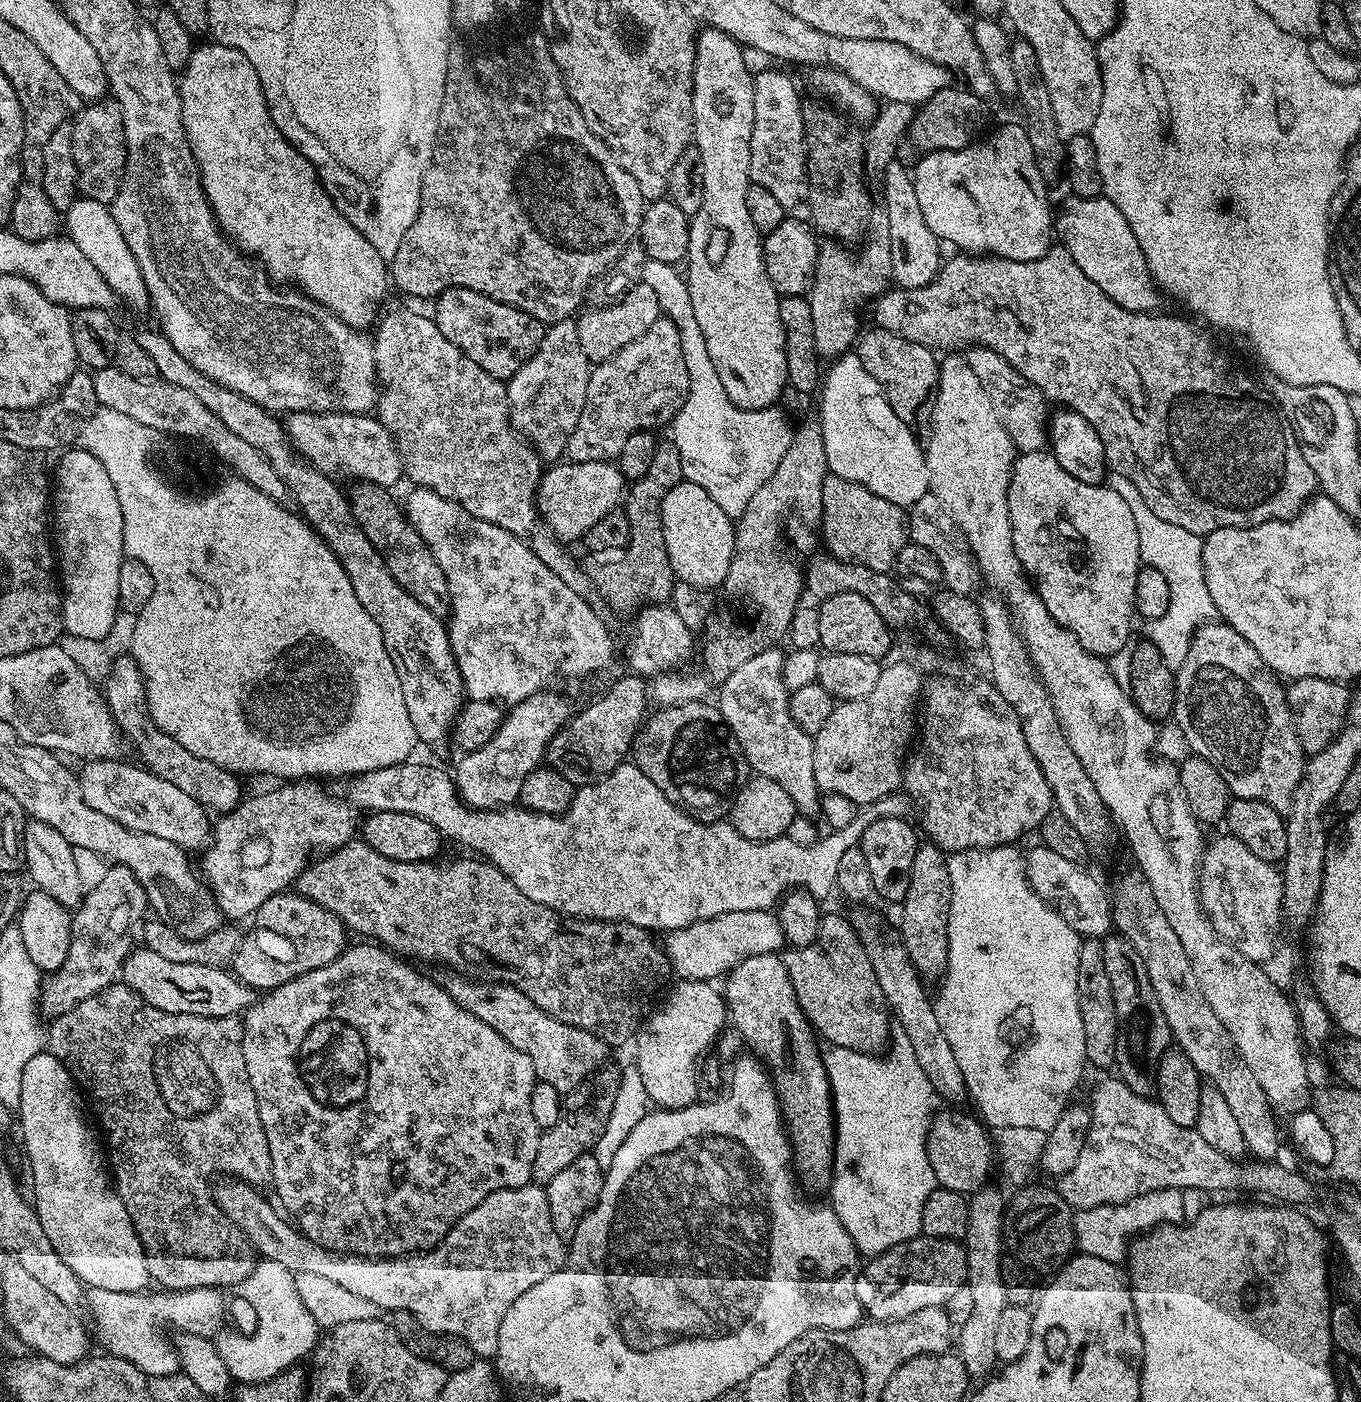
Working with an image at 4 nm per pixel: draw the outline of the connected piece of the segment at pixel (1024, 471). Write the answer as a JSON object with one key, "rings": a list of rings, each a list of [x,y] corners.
{"rings":[[[1045,450],[1017,455],[1012,464],[1012,477],[1008,487],[1008,505],[1010,506],[1010,526],[1014,538],[1014,554],[1018,554],[1018,562],[1022,562],[1024,571],[1028,573],[1036,592],[1046,606],[1046,610],[1050,610],[1050,614],[1062,627],[1073,632],[1076,635],[1076,641],[1090,654],[1107,658],[1118,650],[1122,650],[1122,646],[1130,643],[1128,635],[1132,632],[1132,620],[1134,621],[1136,611],[1134,582],[1138,578],[1138,570],[1142,567],[1140,547],[1138,546],[1138,526],[1134,526],[1134,514],[1130,514],[1130,506],[1126,506],[1122,494],[1118,494],[1113,488],[1107,486],[1078,482],[1078,478],[1066,474],[1066,470],[1062,470],[1062,466],[1058,466],[1058,458],[1054,458],[1051,451]]]}

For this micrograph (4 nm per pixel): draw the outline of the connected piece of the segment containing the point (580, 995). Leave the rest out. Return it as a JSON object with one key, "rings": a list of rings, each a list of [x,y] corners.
{"rings":[[[353,838],[349,844],[313,859],[297,877],[294,888],[301,896],[333,912],[345,928],[361,932],[361,937],[379,942],[393,953],[406,958],[421,956],[436,964],[449,964],[460,974],[475,974],[489,982],[514,986],[534,1006],[558,1018],[558,1022],[601,1036],[609,1046],[631,1041],[640,1031],[652,995],[670,976],[668,953],[656,945],[657,937],[642,926],[617,920],[581,920],[579,916],[564,916],[550,906],[530,902],[502,870],[483,859],[470,859],[474,860],[456,860],[448,865],[398,862],[378,854],[363,839]]]}

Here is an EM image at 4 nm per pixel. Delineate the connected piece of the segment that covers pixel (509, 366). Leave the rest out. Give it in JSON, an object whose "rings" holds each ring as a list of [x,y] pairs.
{"rings":[[[447,288],[445,292],[441,292],[439,296],[435,297],[435,301],[435,321],[438,330],[442,330],[442,334],[446,334],[446,338],[450,338],[450,342],[454,342],[454,346],[462,349],[471,360],[478,362],[478,366],[482,366],[482,370],[486,370],[500,380],[507,381],[512,377],[536,353],[538,346],[544,340],[545,325],[539,324],[530,314],[509,304],[498,302],[481,292],[465,288]]]}

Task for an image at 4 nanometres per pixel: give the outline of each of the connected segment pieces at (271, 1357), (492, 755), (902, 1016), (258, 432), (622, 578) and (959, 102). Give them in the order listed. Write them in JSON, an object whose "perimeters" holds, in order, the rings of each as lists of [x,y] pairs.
{"perimeters":[[[[261,1259],[255,1272],[244,1281],[242,1291],[252,1303],[260,1325],[249,1336],[225,1331],[215,1337],[214,1343],[233,1381],[241,1385],[261,1384],[293,1367],[300,1358],[305,1359],[319,1344],[322,1330],[298,1295],[295,1275],[279,1262]]],[[[556,690],[539,692],[511,705],[490,742],[459,757],[460,765],[454,771],[456,790],[469,808],[503,810],[519,801],[522,782],[545,759],[548,744],[570,719],[568,700],[558,693]]],[[[868,916],[855,917],[854,924],[857,929],[863,930],[864,949],[868,952],[870,966],[874,966],[874,974],[878,974],[878,986],[882,986],[882,994],[891,1015],[895,1023],[896,1020],[900,1023],[897,1024],[899,1031],[910,1038],[910,1046],[914,1046],[914,1058],[918,1058],[918,1066],[926,1070],[926,1078],[930,1078],[937,1097],[944,1099],[945,1096],[948,1100],[965,1099],[964,1075],[958,1066],[958,1058],[954,1058],[950,1042],[946,1042],[942,1026],[938,1026],[933,1001],[924,993],[922,977],[914,970],[903,944],[896,938],[883,940],[878,929],[868,928],[872,924]]],[[[159,330],[137,331],[135,338],[138,346],[142,346],[142,350],[146,350],[146,354],[150,354],[150,358],[154,358],[154,366],[158,366],[159,379],[190,390],[190,394],[195,394],[202,402],[202,406],[206,406],[206,410],[214,410],[214,414],[218,414],[218,418],[222,418],[222,423],[229,430],[234,430],[234,434],[238,434],[238,438],[250,442],[250,446],[258,446],[258,450],[262,450],[262,454],[266,454],[266,458],[270,458],[270,466],[274,466],[274,470],[278,470],[278,478],[284,480],[284,485],[289,489],[293,501],[296,500],[301,517],[311,525],[314,531],[319,533],[331,552],[336,555],[336,560],[342,566],[342,570],[346,570],[346,574],[350,578],[350,586],[354,586],[354,594],[358,598],[358,602],[362,602],[362,610],[366,610],[366,614],[370,614],[370,618],[374,618],[378,622],[378,630],[382,634],[386,650],[390,654],[390,662],[394,662],[394,666],[398,670],[398,682],[402,682],[402,699],[406,701],[406,714],[410,714],[410,726],[414,726],[417,741],[423,747],[425,744],[428,748],[436,748],[443,740],[447,741],[456,723],[456,717],[459,716],[461,708],[466,703],[466,693],[462,674],[458,670],[456,659],[452,653],[445,621],[441,617],[435,616],[430,610],[426,610],[426,606],[422,606],[422,602],[414,602],[414,598],[410,598],[410,594],[406,594],[406,590],[402,590],[402,586],[398,586],[394,574],[390,574],[390,570],[386,570],[386,562],[382,562],[382,554],[378,554],[373,543],[366,538],[366,534],[363,534],[357,519],[354,518],[353,511],[350,510],[345,491],[342,488],[340,490],[337,485],[339,483],[333,477],[322,474],[297,453],[289,441],[287,432],[284,431],[283,423],[273,413],[250,402],[250,398],[242,398],[234,390],[206,378],[206,374],[194,370],[191,362],[182,358],[182,354],[178,354],[178,350],[174,350],[174,346],[165,338],[163,332]]],[[[657,443],[654,459],[650,461],[646,474],[631,481],[622,504],[623,511],[627,512],[632,522],[632,538],[628,541],[627,548],[623,549],[621,556],[624,557],[613,564],[587,565],[588,577],[598,589],[598,596],[600,592],[601,598],[608,600],[614,611],[632,614],[645,605],[671,601],[672,588],[677,579],[666,554],[666,538],[662,530],[662,502],[668,491],[678,486],[683,479],[682,458],[675,444]]],[[[949,86],[938,90],[926,103],[919,105],[912,113],[912,121],[906,134],[896,147],[895,159],[908,166],[921,160],[926,154],[940,150],[958,150],[966,148],[977,139],[980,132],[980,119],[984,116],[985,101],[967,87]]]]}

